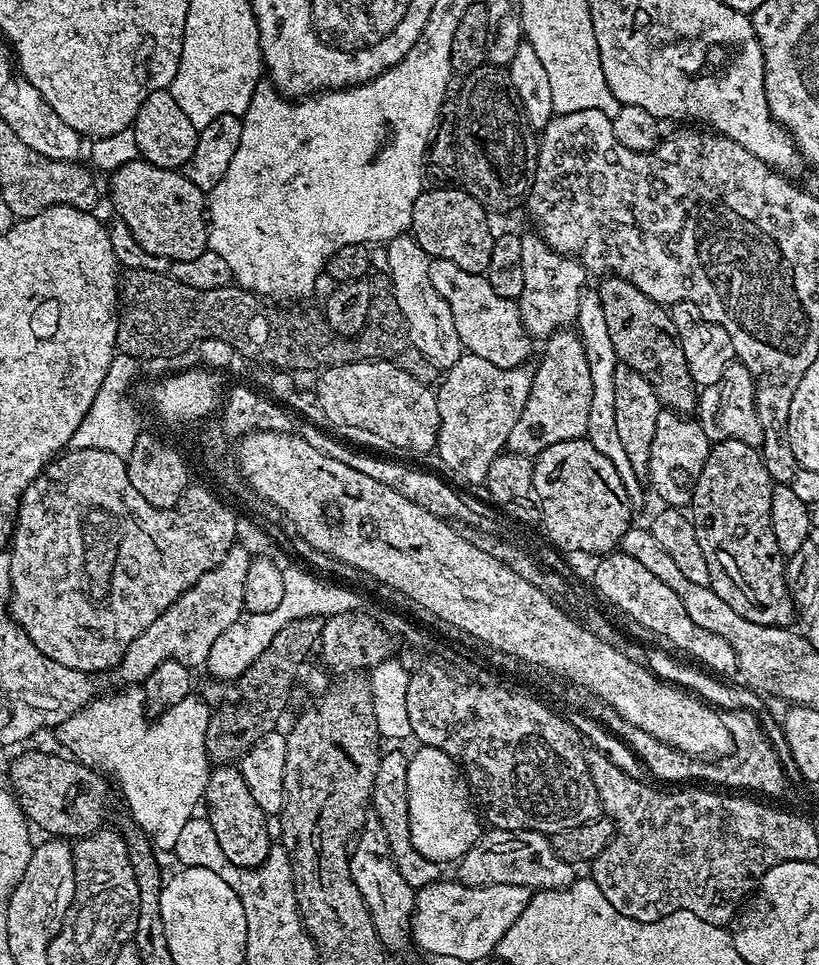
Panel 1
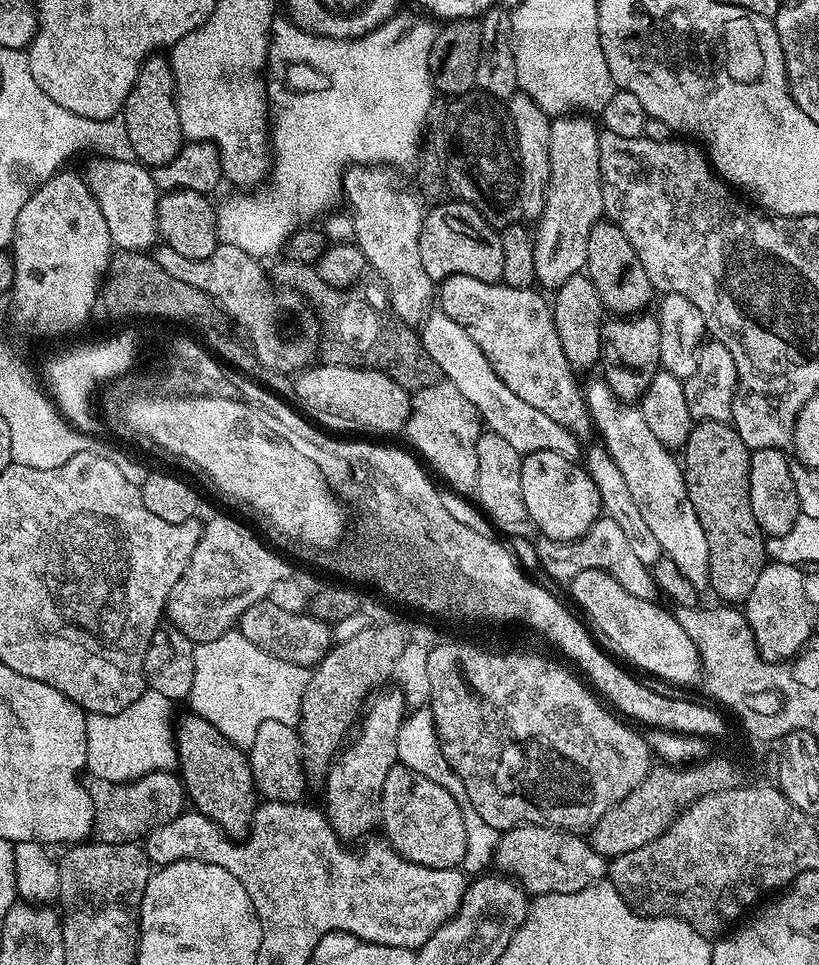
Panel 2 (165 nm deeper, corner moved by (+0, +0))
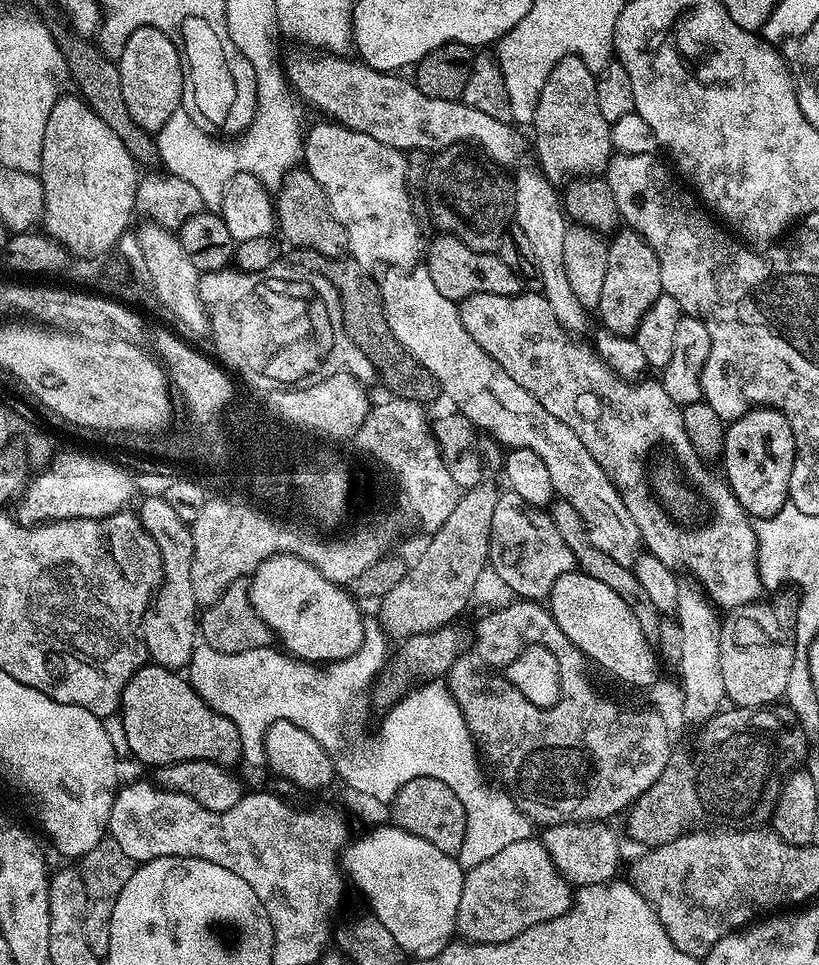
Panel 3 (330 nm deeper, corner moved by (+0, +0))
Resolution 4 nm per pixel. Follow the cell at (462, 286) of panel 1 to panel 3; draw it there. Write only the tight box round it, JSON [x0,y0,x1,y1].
[458,290,762,610]

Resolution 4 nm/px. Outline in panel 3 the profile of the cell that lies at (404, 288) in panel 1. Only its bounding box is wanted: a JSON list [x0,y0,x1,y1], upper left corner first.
[302,123,422,270]

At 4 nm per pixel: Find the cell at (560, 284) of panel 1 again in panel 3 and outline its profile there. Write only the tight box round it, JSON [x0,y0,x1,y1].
[530,56,614,182]

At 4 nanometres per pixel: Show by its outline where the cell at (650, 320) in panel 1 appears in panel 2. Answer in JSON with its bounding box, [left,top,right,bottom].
[586,218,654,314]

